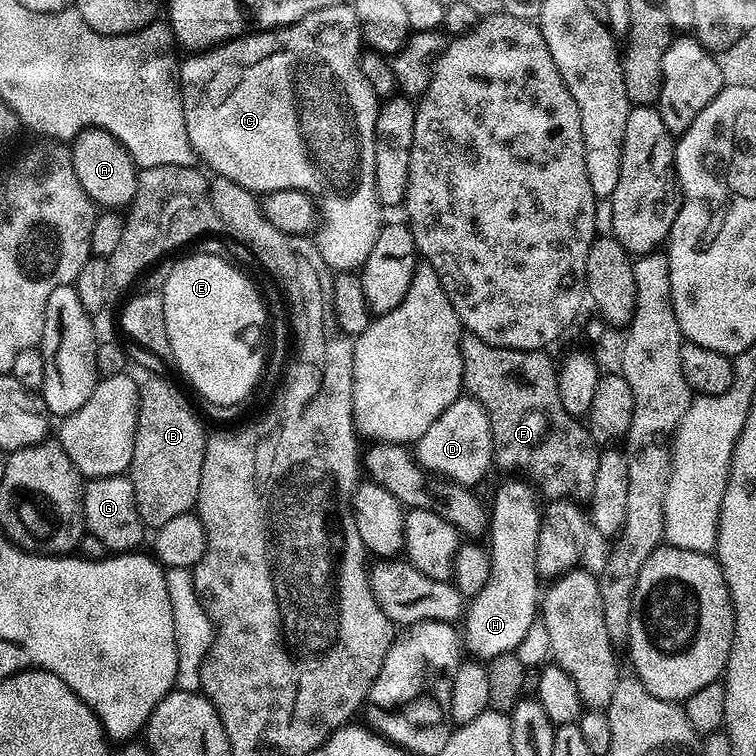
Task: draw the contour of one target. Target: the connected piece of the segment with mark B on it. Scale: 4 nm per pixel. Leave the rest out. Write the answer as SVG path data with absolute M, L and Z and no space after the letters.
M148 376L138 384L138 414L134 430L134 454L130 458L130 466L126 473L134 486L134 502L138 506L138 514L142 522L152 530L166 526L182 514L192 512L198 498L198 482L202 478L202 458L204 457L204 441L206 431L204 424L196 417L197 409L171 384L160 376Z

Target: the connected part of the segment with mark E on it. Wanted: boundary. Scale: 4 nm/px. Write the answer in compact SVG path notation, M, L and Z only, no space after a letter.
M196 252L192 256L184 256L172 269L168 272L168 277L164 280L164 288L159 289L162 298L162 306L166 314L166 334L170 334L170 350L172 351L171 359L176 360L176 364L180 367L180 372L186 379L192 383L191 391L195 395L204 392L204 396L212 396L212 400L220 400L220 404L238 403L243 405L245 399L252 391L258 388L261 383L261 372L264 369L265 349L263 347L256 348L260 344L260 327L262 329L266 324L265 301L262 299L261 293L256 293L256 288L247 280L245 273L235 264L229 262L222 257L211 257L210 254L202 254Z

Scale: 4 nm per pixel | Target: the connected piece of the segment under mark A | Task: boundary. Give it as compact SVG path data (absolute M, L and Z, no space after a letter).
M86 128L71 141L74 174L86 190L92 203L104 210L120 210L131 204L136 193L138 169L131 154L121 146L120 140L105 128Z

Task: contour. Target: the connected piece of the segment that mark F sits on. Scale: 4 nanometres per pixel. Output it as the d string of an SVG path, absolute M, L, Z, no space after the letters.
M471 334L461 335L460 353L464 371L463 391L486 410L492 427L494 445L494 464L498 469L512 472L517 468L519 474L541 497L571 498L580 502L591 497L594 490L594 474L598 474L598 458L601 449L587 427L577 417L571 416L558 398L557 361L551 360L544 350L523 352L513 348L499 348L482 342L482 338Z

